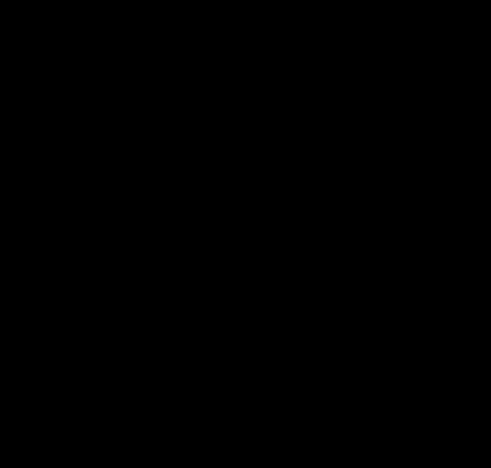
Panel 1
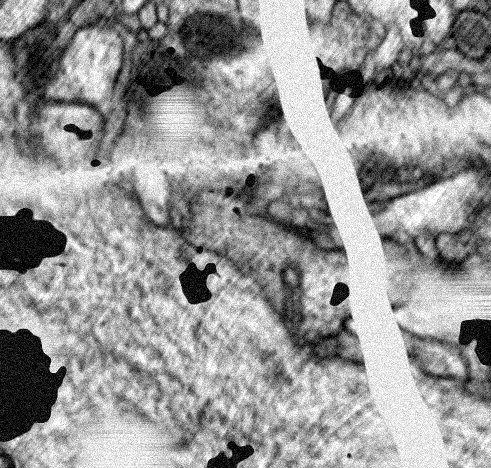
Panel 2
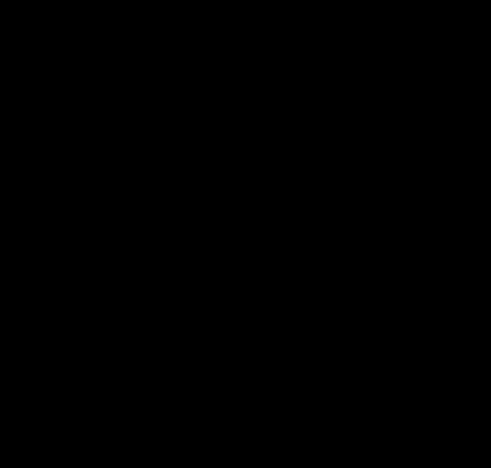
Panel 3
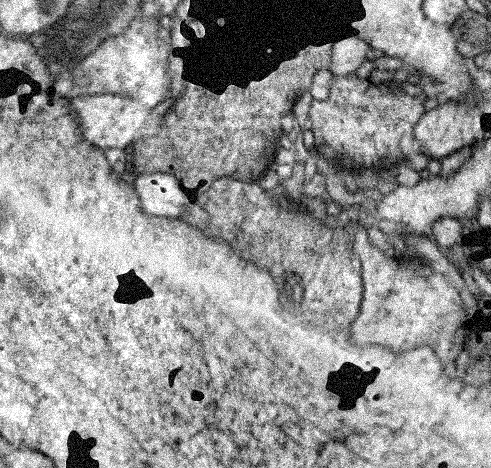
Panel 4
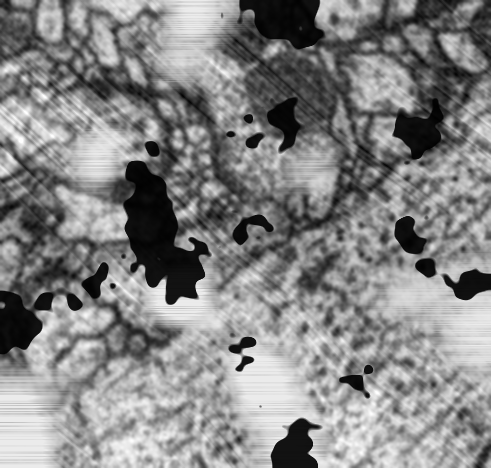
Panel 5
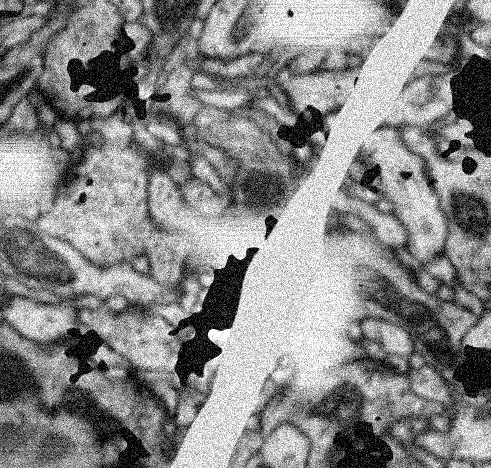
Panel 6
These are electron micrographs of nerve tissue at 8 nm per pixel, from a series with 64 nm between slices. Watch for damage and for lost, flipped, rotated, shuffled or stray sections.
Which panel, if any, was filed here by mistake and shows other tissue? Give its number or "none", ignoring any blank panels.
6

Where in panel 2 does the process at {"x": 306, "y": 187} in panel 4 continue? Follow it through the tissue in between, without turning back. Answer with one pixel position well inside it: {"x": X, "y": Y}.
{"x": 313, "y": 200}

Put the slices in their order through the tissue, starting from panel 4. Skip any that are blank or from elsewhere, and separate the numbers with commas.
4, 2, 5

